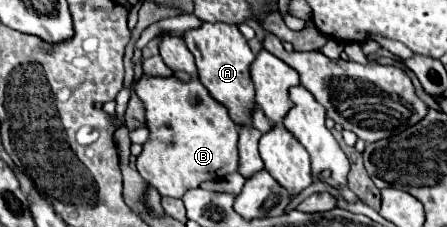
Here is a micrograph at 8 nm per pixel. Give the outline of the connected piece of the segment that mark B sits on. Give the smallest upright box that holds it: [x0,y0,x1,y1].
[134,76,238,198]

